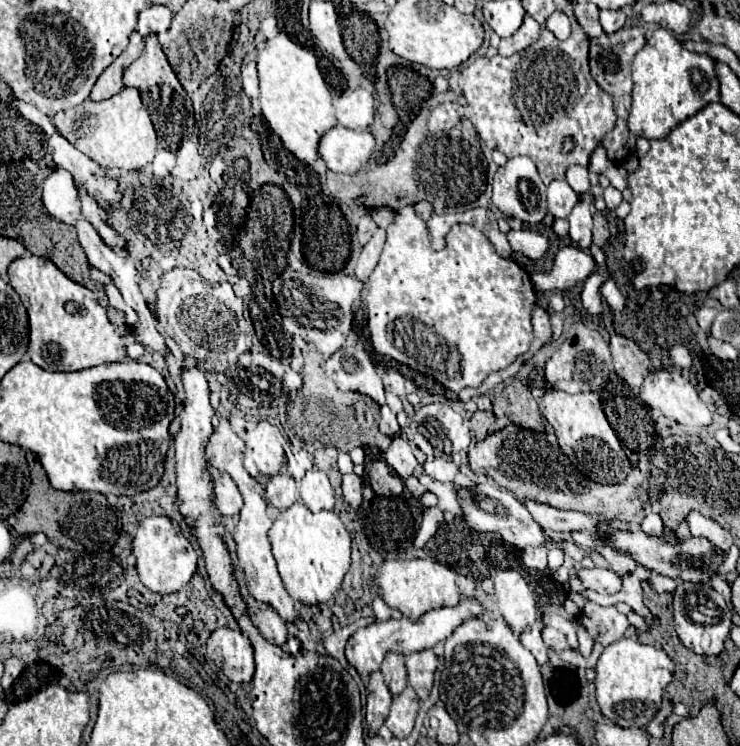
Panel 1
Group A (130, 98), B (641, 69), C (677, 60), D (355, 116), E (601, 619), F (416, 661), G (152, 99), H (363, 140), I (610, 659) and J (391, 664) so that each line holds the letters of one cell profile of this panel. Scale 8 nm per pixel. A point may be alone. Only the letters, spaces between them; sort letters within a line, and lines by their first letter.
A
B C
D
E
F
G
H
I
J

